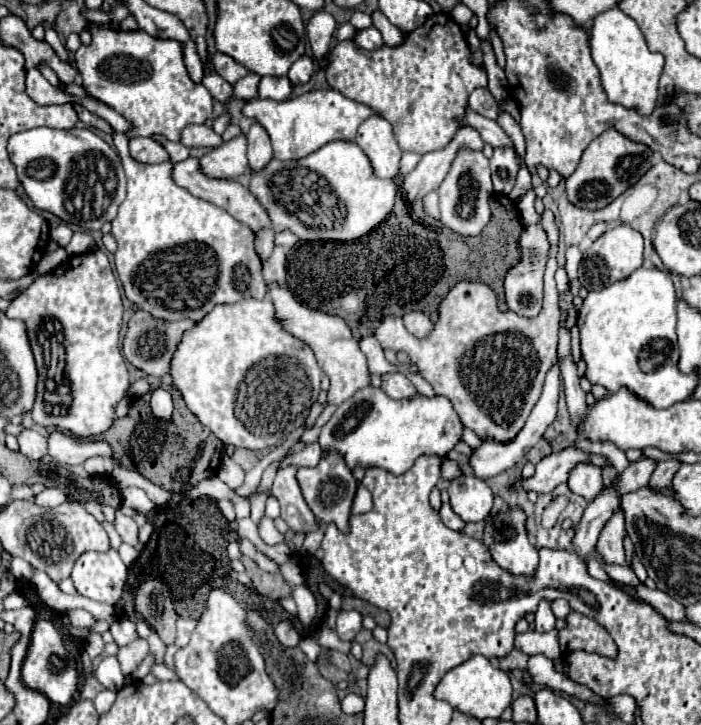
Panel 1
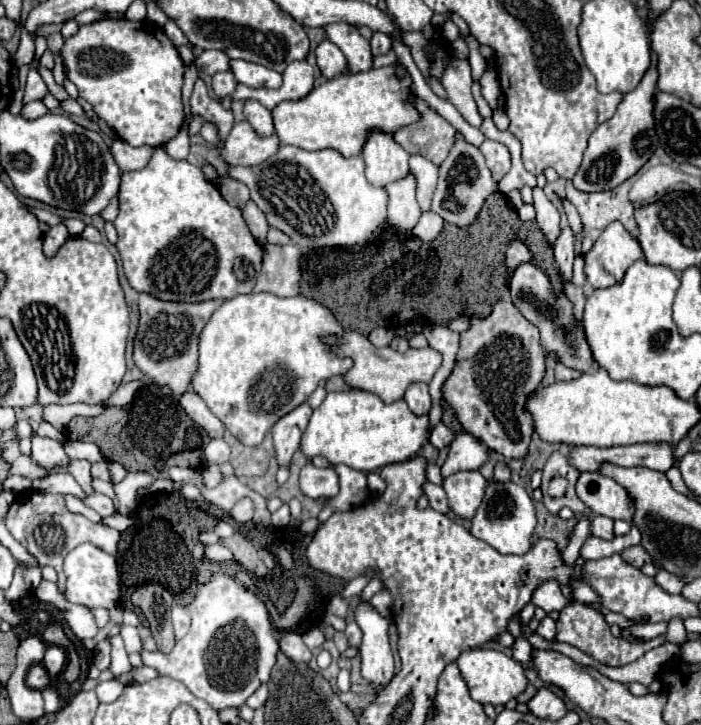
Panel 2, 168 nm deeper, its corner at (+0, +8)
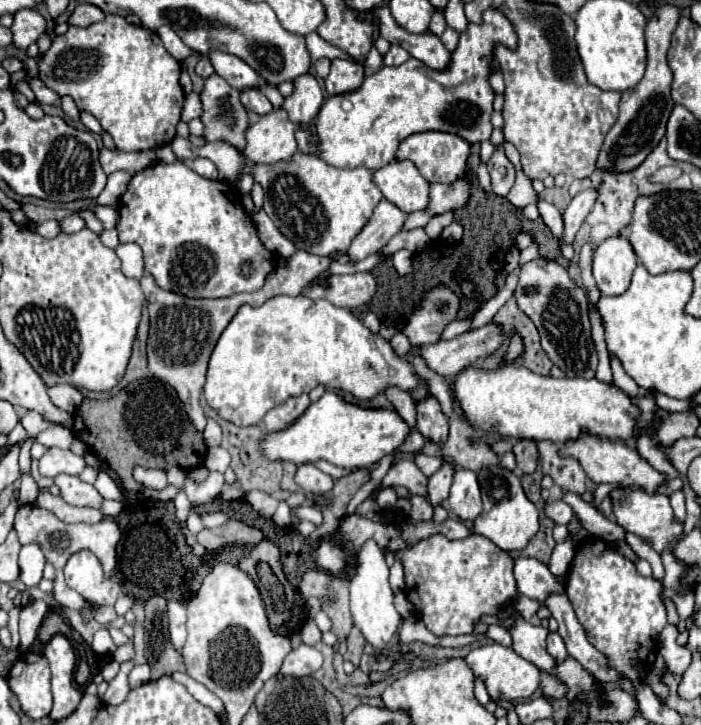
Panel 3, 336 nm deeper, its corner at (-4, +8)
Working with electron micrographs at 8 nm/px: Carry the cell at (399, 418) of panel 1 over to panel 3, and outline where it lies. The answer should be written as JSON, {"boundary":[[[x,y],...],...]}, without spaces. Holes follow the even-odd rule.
{"boundary":[[[328,390],[318,402],[310,404],[294,424],[278,432],[268,432],[260,440],[260,450],[268,462],[292,462],[298,466],[328,460],[342,468],[370,468],[382,460],[382,456],[396,450],[408,432],[408,424],[394,410],[360,408],[344,402],[336,392]]]}

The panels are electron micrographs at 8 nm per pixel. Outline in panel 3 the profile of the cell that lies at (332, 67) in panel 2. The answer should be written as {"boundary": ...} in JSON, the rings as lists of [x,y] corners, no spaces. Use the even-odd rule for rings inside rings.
{"boundary":[[[332,60],[330,74],[326,78],[326,92],[336,96],[338,92],[354,92],[364,80],[364,66],[348,60]]]}

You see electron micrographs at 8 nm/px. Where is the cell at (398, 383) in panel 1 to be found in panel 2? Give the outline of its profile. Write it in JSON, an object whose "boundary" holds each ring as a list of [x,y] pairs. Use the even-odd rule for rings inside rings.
{"boundary":[[[422,382],[410,384],[410,388],[404,394],[404,400],[408,402],[408,406],[414,414],[428,414],[430,406],[432,406],[432,400],[428,394],[428,384],[422,384]]]}

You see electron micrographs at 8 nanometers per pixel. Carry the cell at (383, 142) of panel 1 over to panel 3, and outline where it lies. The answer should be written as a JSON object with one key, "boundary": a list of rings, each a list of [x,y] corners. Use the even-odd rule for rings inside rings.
{"boundary":[[[392,160],[388,166],[374,172],[374,182],[382,196],[406,214],[428,208],[430,184],[410,160]]]}

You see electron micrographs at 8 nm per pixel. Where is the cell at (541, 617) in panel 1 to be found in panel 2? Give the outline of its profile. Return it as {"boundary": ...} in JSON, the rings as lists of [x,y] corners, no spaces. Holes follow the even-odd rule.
{"boundary":[[[546,616],[546,618],[540,622],[540,626],[538,626],[536,634],[552,642],[552,640],[554,640],[554,634],[556,634],[556,626],[554,626],[554,620],[552,620],[550,616]]]}

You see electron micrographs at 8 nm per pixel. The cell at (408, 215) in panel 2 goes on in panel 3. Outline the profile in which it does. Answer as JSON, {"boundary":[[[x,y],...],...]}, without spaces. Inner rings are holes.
{"boundary":[[[386,198],[376,206],[374,214],[358,232],[358,236],[352,240],[350,248],[346,250],[350,262],[360,262],[366,256],[382,250],[392,236],[396,236],[402,230],[402,224],[406,220],[406,212],[402,212],[398,206],[390,204]]]}

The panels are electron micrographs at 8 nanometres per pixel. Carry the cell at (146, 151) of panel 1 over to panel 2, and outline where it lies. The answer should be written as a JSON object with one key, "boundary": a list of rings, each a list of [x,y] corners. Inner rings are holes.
{"boundary":[[[114,140],[112,142],[112,154],[116,164],[120,166],[122,172],[130,172],[130,170],[140,170],[150,162],[150,156],[154,152],[154,148],[150,146],[130,146],[124,140]]]}

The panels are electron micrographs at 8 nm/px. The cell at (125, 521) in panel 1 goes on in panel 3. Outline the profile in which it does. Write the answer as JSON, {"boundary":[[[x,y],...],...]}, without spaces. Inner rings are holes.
{"boundary":[[[58,474],[54,478],[54,484],[60,488],[60,496],[64,498],[64,502],[68,502],[72,506],[100,508],[100,504],[102,504],[102,496],[96,492],[96,488],[92,484],[82,482],[78,476]]]}

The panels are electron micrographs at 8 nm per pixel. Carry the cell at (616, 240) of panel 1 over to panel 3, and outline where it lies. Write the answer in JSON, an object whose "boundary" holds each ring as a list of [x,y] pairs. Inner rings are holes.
{"boundary":[[[622,236],[604,240],[594,250],[592,272],[604,296],[620,296],[628,290],[638,260],[630,242]]]}

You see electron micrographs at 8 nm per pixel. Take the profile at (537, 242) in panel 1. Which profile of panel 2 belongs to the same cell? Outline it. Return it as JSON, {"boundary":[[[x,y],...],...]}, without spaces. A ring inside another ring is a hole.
{"boundary":[[[520,264],[516,268],[516,272],[512,276],[512,282],[510,282],[510,296],[512,296],[512,302],[516,304],[516,308],[524,314],[524,318],[538,326],[542,346],[548,352],[554,352],[560,358],[560,362],[564,366],[568,366],[568,368],[576,368],[580,372],[590,372],[592,370],[594,358],[592,358],[592,352],[590,352],[590,348],[586,344],[582,328],[572,318],[570,300],[564,298],[564,296],[558,298],[558,296],[552,294],[550,280],[538,266]]]}

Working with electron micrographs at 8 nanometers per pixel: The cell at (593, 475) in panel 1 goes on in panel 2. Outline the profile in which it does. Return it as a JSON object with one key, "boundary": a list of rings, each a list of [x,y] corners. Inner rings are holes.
{"boundary":[[[582,472],[576,482],[576,492],[594,514],[608,516],[612,520],[632,520],[634,504],[628,492],[612,478],[602,476],[602,472]]]}

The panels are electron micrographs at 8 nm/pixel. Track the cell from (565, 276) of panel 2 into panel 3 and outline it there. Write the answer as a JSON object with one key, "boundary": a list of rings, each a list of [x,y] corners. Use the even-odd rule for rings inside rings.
{"boundary":[[[594,188],[582,190],[572,198],[572,202],[564,212],[564,236],[562,236],[564,242],[570,244],[574,240],[574,234],[580,230],[584,218],[590,214],[596,198],[598,198],[598,192],[594,192]]]}

